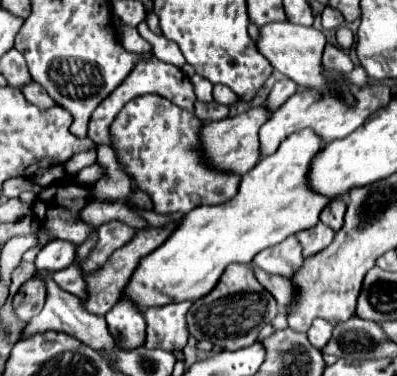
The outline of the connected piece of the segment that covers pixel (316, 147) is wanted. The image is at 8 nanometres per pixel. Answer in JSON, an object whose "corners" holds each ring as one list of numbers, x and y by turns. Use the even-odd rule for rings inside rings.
{"corners":[[311,130,285,138,273,156,261,158,253,170,241,176,239,192,233,200,217,206,199,206,185,214,173,236,141,260,125,288,125,298,139,304,141,310,183,300,195,302,215,288,229,264,249,264,261,250,313,228,319,222,319,214,333,200,315,192,309,184,311,162,323,148,325,142]]}

